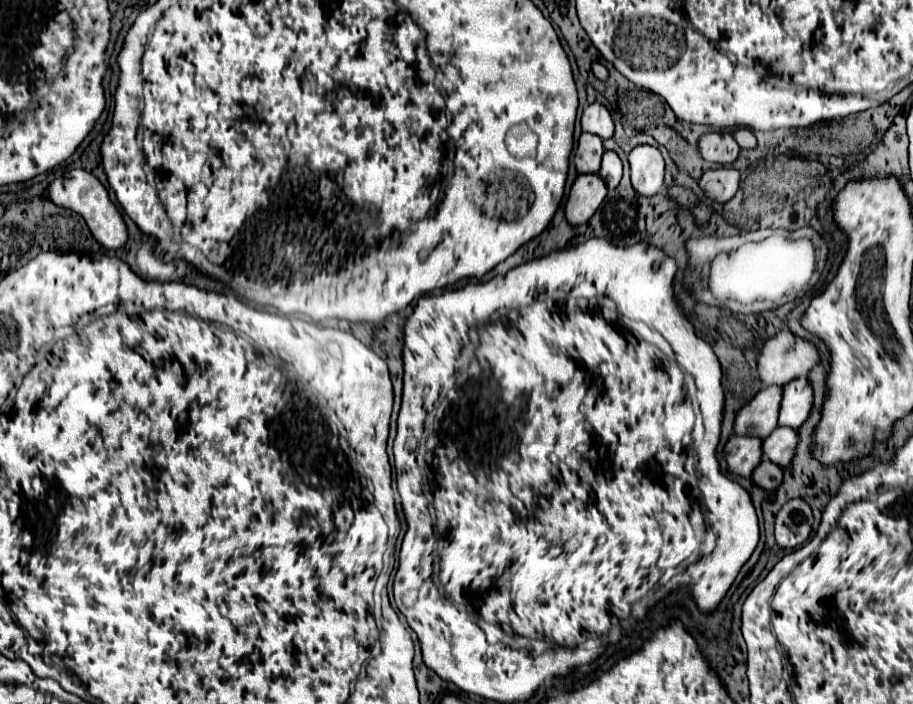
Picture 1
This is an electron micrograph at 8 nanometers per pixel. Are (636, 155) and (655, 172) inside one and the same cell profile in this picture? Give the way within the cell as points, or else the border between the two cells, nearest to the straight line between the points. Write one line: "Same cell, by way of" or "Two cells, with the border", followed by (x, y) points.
Same cell, by way of (643, 167)

